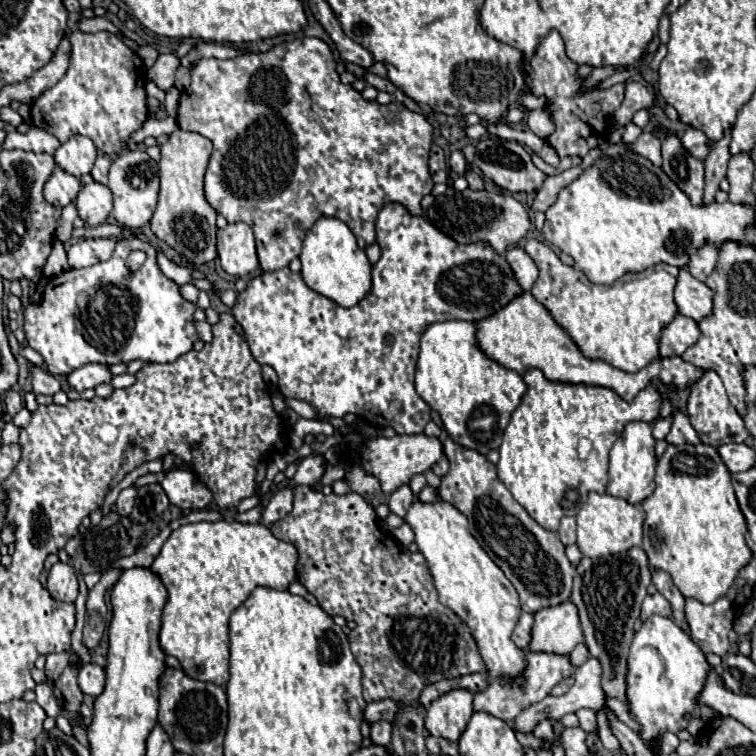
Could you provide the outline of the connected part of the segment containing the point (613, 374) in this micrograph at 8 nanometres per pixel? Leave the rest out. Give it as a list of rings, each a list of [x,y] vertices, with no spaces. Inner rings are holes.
[[[524,292],[524,296],[516,296],[512,304],[506,304],[504,308],[500,308],[500,312],[494,312],[492,316],[488,316],[488,320],[478,320],[476,344],[490,360],[518,374],[524,374],[524,370],[530,370],[530,368],[538,368],[544,372],[548,380],[606,386],[616,390],[624,400],[632,400],[642,388],[646,388],[654,380],[660,380],[664,384],[674,384],[678,388],[686,388],[700,378],[700,370],[684,362],[680,356],[658,358],[636,374],[622,372],[602,360],[584,358],[578,346],[570,340],[570,336],[554,322],[550,312],[530,292]]]

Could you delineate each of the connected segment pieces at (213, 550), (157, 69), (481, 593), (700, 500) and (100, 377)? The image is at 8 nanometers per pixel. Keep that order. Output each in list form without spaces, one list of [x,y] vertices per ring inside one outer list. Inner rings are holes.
[[[220,520],[180,526],[170,534],[160,556],[150,566],[168,590],[160,630],[162,650],[176,656],[190,678],[224,686],[230,678],[230,614],[258,586],[288,590],[288,586],[298,580],[296,564],[296,548],[274,538],[262,524]]]
[[[160,54],[156,64],[148,70],[150,80],[164,92],[168,92],[174,86],[174,72],[180,66],[180,60],[176,54]]]
[[[414,500],[404,520],[416,534],[416,544],[428,562],[440,602],[454,610],[470,628],[488,678],[518,678],[526,668],[526,652],[512,642],[512,630],[522,612],[520,600],[512,582],[468,532],[468,520],[452,504],[442,500],[434,504]]]
[[[708,444],[668,446],[656,466],[656,490],[642,502],[642,510],[646,514],[642,548],[648,554],[648,564],[652,570],[668,572],[684,598],[696,598],[702,604],[714,604],[728,592],[738,572],[752,558],[744,538],[748,530],[746,520],[734,496],[730,472],[724,466],[718,450]]]
[[[86,364],[84,368],[76,368],[68,374],[68,384],[76,392],[82,392],[86,388],[96,388],[102,382],[110,382],[112,374],[108,372],[106,364]]]

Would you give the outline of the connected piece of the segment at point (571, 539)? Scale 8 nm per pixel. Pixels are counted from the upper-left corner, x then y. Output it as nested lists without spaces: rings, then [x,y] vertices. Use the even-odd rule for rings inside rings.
[[[566,516],[566,518],[560,522],[558,536],[560,536],[560,540],[562,540],[564,546],[576,544],[576,520],[574,520],[572,516]]]

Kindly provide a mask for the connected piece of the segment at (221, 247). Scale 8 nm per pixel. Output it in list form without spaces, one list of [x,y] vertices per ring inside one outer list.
[[[244,222],[228,224],[224,230],[218,230],[218,258],[222,268],[232,276],[248,276],[260,270],[256,256],[256,242],[252,228]]]

